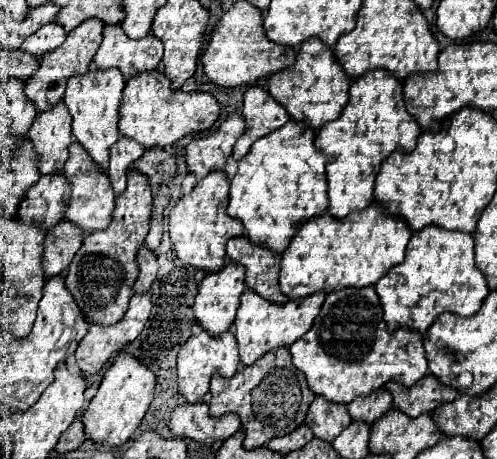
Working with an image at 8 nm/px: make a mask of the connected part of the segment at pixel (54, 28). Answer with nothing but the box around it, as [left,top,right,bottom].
[20,22,66,58]

